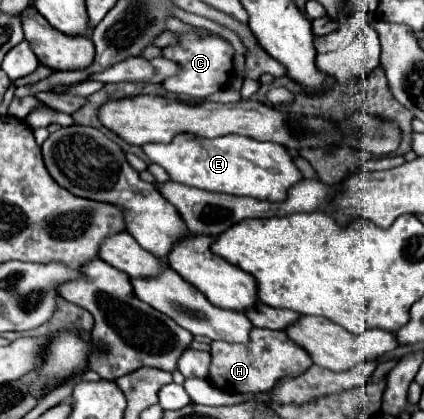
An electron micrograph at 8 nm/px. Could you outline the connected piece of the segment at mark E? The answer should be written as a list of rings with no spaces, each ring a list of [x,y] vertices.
[[[180,134],[170,144],[144,144],[144,152],[154,164],[160,164],[170,174],[170,180],[212,192],[282,202],[286,200],[288,190],[302,180],[300,170],[284,146],[258,142],[238,134],[212,140]]]

